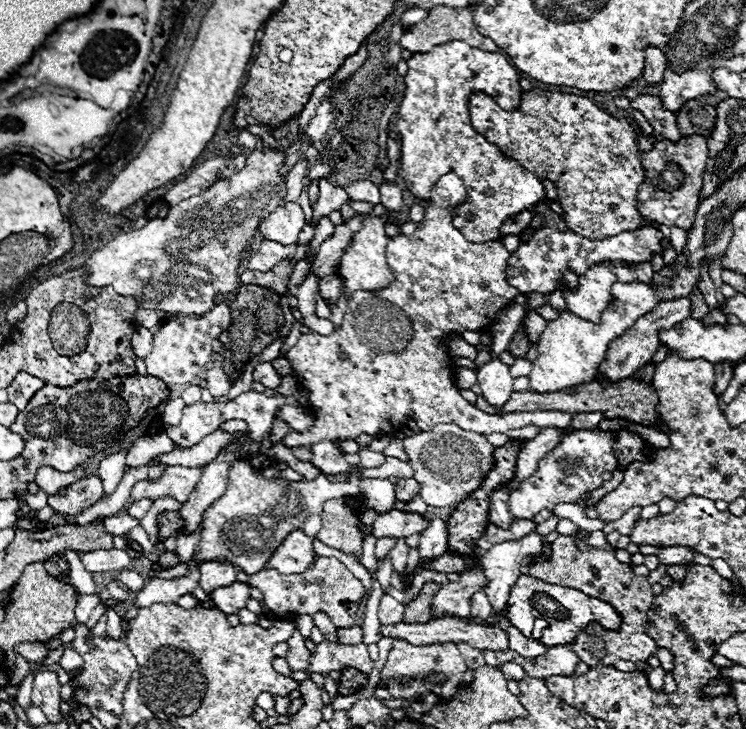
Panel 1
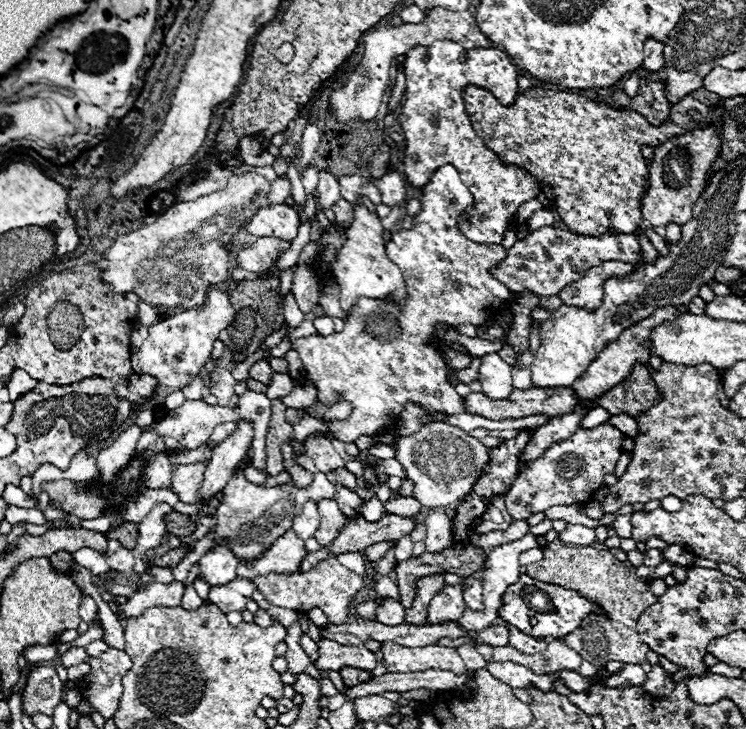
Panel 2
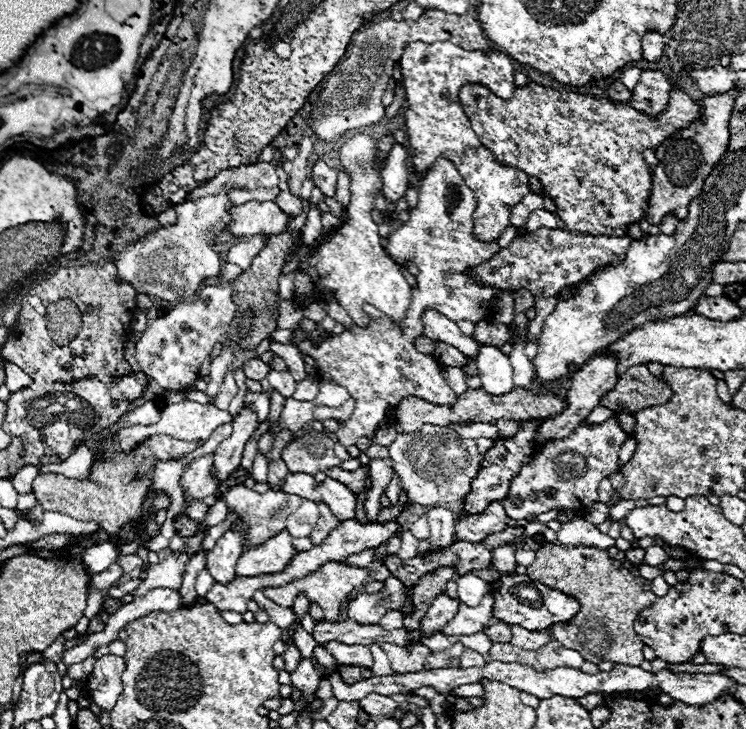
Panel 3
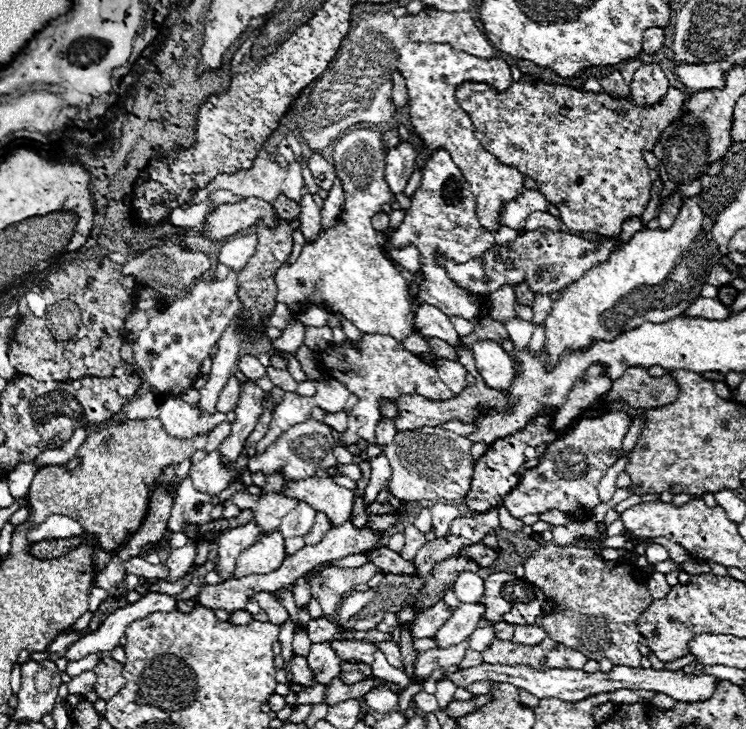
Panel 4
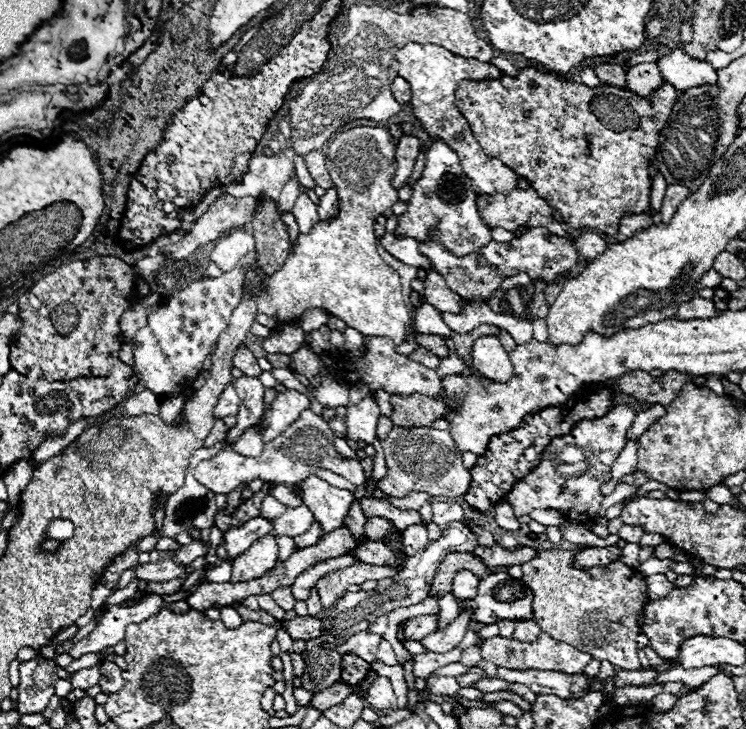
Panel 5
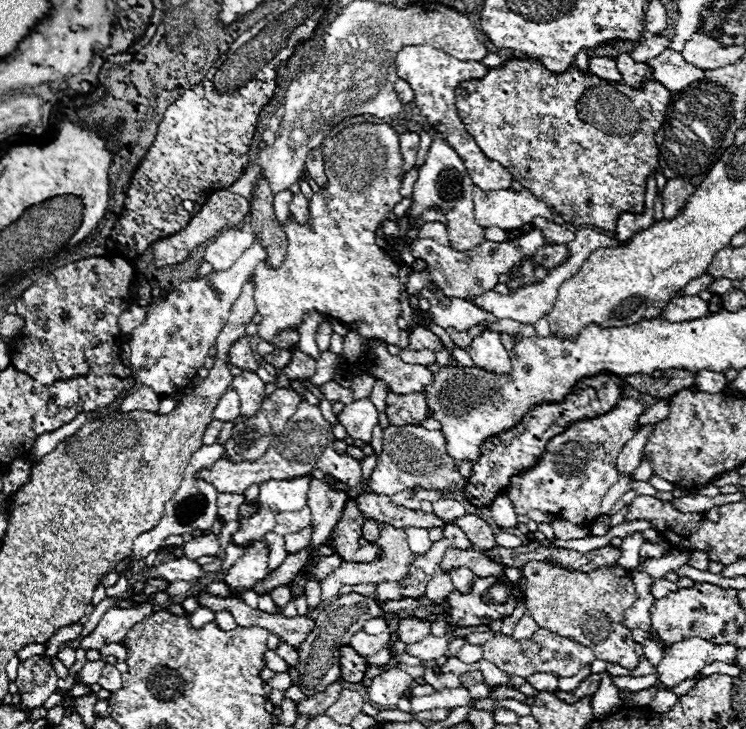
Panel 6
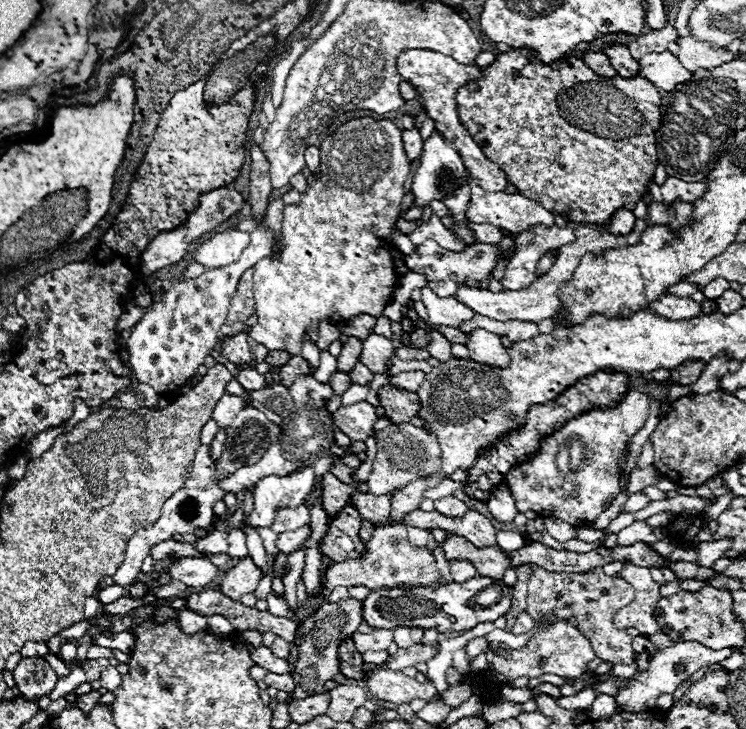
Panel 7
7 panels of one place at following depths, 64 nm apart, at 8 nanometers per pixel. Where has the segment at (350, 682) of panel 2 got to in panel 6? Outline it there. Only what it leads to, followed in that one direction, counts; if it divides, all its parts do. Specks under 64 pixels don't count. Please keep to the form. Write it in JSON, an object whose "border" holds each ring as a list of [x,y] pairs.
{"border":[[[350,646],[342,648],[340,666],[342,666],[342,680],[346,680],[346,682],[362,682],[366,670],[368,670],[366,658],[362,658],[356,650],[350,650]]]}

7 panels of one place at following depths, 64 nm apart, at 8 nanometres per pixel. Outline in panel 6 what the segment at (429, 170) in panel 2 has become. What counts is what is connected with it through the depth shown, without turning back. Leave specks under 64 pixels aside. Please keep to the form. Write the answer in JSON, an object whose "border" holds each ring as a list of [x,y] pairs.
{"border":[[[404,46],[396,54],[396,70],[398,70],[398,76],[402,80],[406,80],[410,84],[410,88],[414,90],[414,104],[418,106],[426,124],[432,126],[438,134],[442,134],[446,138],[446,142],[450,142],[450,146],[454,146],[454,150],[462,158],[462,162],[466,166],[466,174],[472,178],[474,186],[478,186],[482,190],[512,188],[512,182],[514,182],[512,174],[504,166],[500,166],[496,160],[490,160],[488,156],[484,156],[484,152],[478,148],[478,144],[466,130],[464,122],[460,120],[460,116],[456,112],[456,106],[454,106],[456,86],[464,80],[484,78],[488,74],[488,66],[482,62],[456,60],[454,56],[442,52],[434,46]]]}

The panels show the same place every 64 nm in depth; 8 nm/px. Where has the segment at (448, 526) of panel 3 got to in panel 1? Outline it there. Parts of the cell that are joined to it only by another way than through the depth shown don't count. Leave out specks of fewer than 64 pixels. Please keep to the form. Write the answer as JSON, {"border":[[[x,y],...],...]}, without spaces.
{"border":[[[434,518],[432,524],[420,534],[420,540],[418,540],[420,562],[438,560],[442,554],[446,554],[446,546],[448,546],[446,522],[440,518]]]}

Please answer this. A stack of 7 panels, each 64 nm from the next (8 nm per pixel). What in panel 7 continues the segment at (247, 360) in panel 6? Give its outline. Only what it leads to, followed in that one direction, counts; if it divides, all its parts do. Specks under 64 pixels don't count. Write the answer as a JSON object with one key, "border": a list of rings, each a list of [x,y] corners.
{"border":[[[238,334],[234,338],[228,338],[222,344],[222,356],[234,364],[252,364],[254,358],[252,358],[252,350],[248,346],[248,336]]]}

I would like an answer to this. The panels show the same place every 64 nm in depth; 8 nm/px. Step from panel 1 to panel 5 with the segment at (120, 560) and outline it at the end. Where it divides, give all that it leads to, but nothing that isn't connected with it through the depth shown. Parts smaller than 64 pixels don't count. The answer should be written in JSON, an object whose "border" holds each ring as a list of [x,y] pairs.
{"border":[[[162,560],[156,564],[152,564],[152,562],[134,564],[132,570],[136,572],[138,580],[146,580],[146,582],[168,582],[168,580],[174,580],[186,572],[180,566],[176,566],[172,560]]]}

